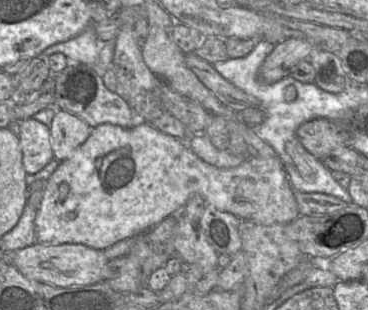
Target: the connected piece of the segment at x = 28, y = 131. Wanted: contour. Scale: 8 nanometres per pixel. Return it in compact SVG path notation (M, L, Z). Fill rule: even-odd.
M25 119L19 122L17 135L27 175L36 174L54 159L49 126Z

